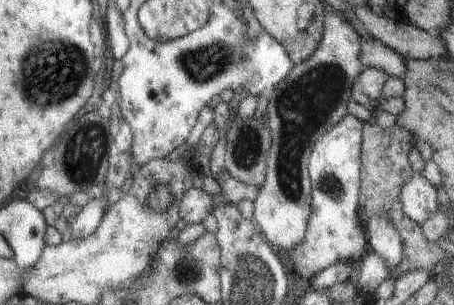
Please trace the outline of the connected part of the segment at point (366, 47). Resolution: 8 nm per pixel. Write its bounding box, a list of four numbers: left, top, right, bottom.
[359,39,405,77]

